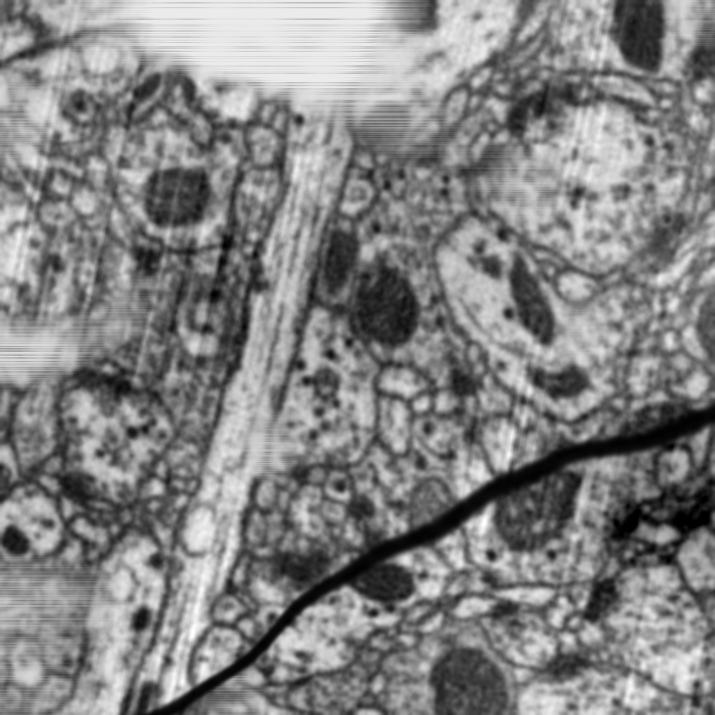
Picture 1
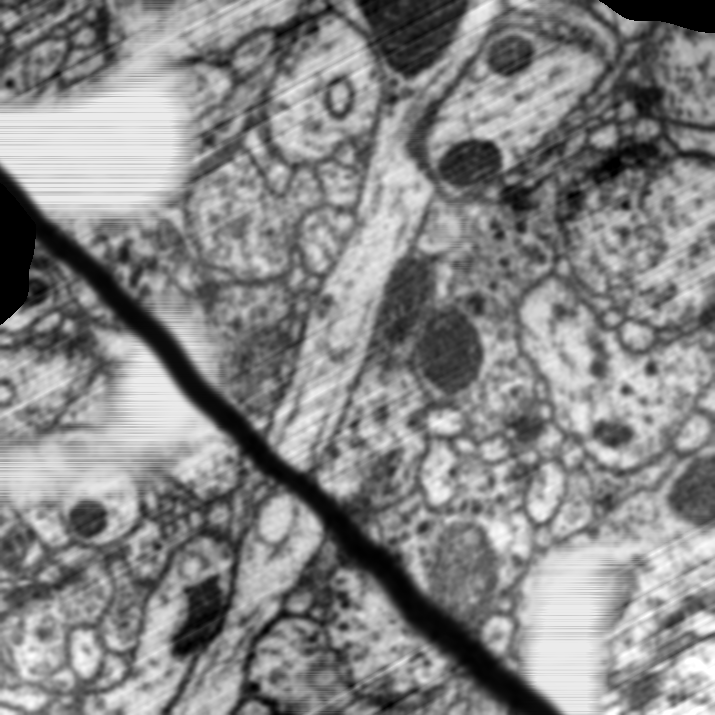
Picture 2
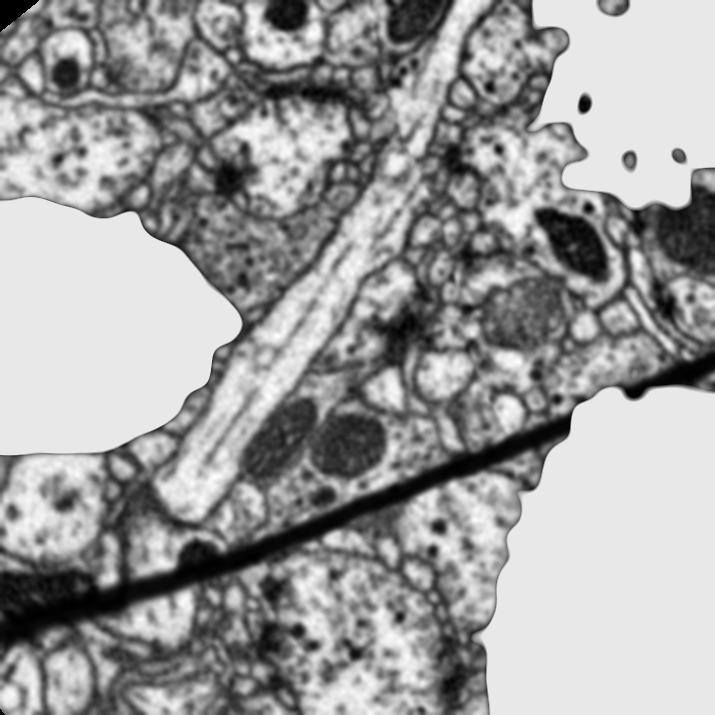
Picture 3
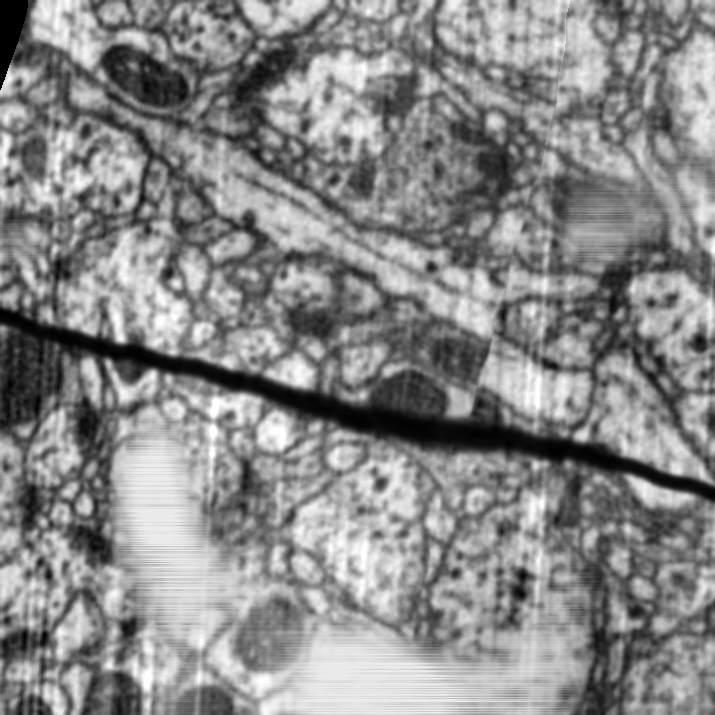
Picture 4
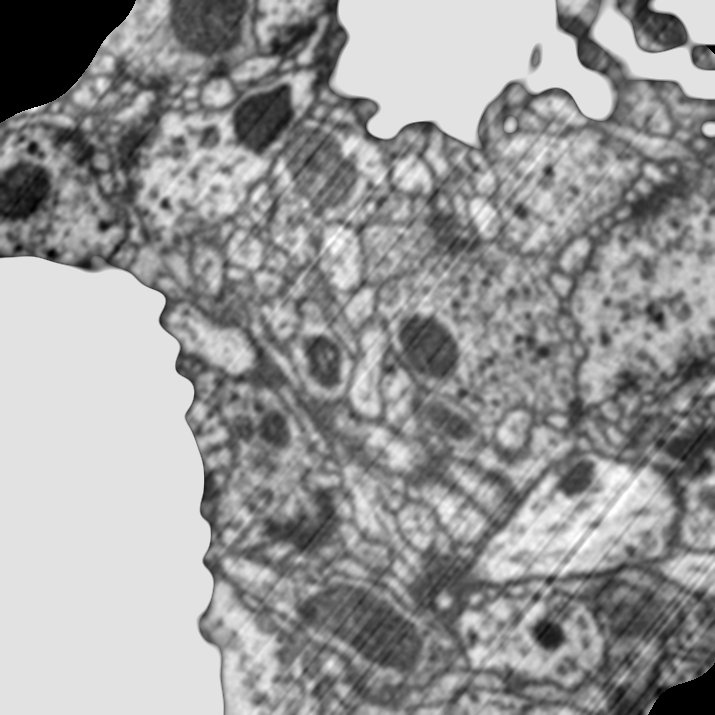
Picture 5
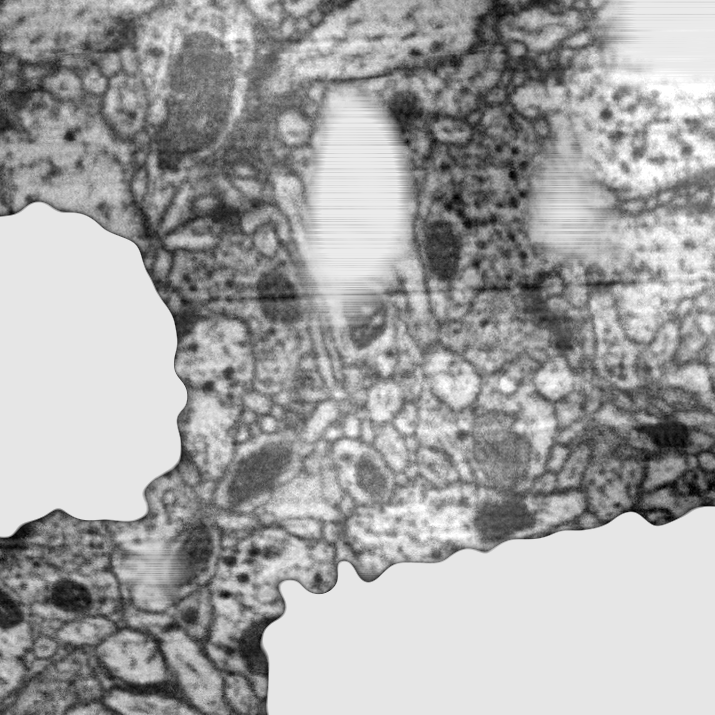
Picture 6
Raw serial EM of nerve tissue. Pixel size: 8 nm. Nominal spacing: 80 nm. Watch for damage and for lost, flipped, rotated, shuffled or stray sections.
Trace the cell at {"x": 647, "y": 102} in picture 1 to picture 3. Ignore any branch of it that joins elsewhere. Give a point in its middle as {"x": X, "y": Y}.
{"x": 265, "y": 708}

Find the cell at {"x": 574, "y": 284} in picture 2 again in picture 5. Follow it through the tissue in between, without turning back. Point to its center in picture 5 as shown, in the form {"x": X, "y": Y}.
{"x": 550, "y": 188}

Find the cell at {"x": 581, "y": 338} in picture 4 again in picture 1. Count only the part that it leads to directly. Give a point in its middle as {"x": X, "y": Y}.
{"x": 265, "y": 145}

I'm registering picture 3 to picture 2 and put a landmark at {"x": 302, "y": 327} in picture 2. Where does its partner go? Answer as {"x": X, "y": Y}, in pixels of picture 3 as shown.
{"x": 239, "y": 344}

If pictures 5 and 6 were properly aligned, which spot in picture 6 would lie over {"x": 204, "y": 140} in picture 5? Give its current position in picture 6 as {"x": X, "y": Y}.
{"x": 440, "y": 548}

